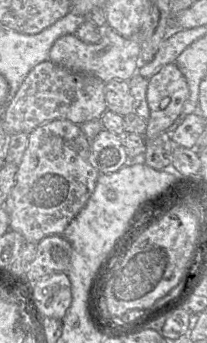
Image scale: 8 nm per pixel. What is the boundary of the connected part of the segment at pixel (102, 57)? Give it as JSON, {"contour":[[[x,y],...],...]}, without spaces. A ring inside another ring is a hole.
{"contour":[[[106,25],[101,28],[101,39],[95,44],[81,41],[76,34],[61,36],[51,47],[49,58],[70,71],[90,74],[107,83],[113,79],[128,81],[140,67],[140,52],[139,39],[125,38]]]}

